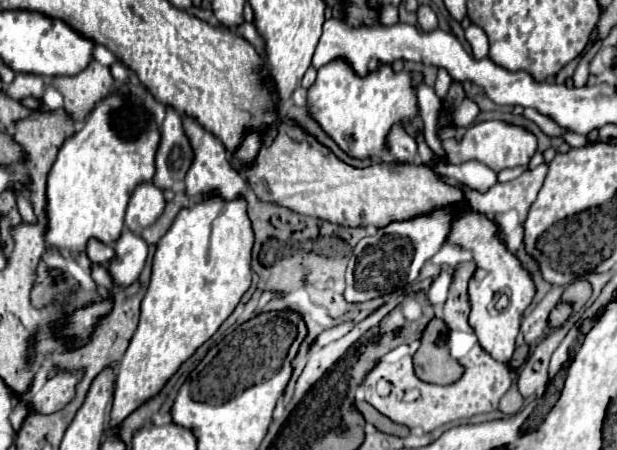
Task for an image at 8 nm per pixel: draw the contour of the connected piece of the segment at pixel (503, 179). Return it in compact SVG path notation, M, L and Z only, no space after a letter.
M521 165L521 167L513 167L513 169L503 169L503 171L499 171L497 173L497 181L499 183L507 183L507 181L513 181L513 179L517 179L523 171L527 169L527 165Z

